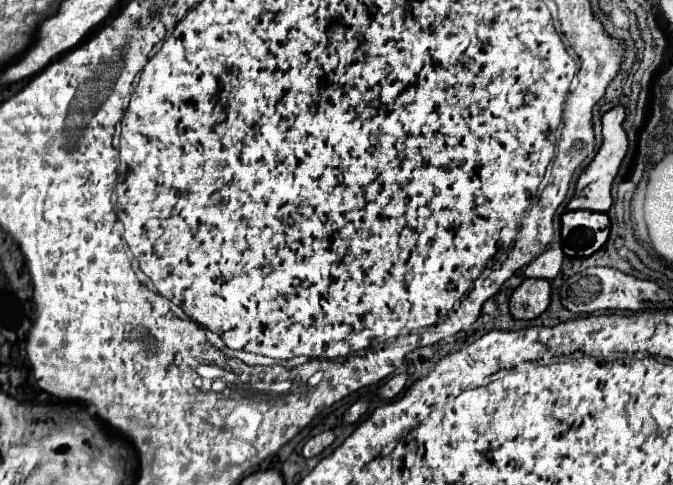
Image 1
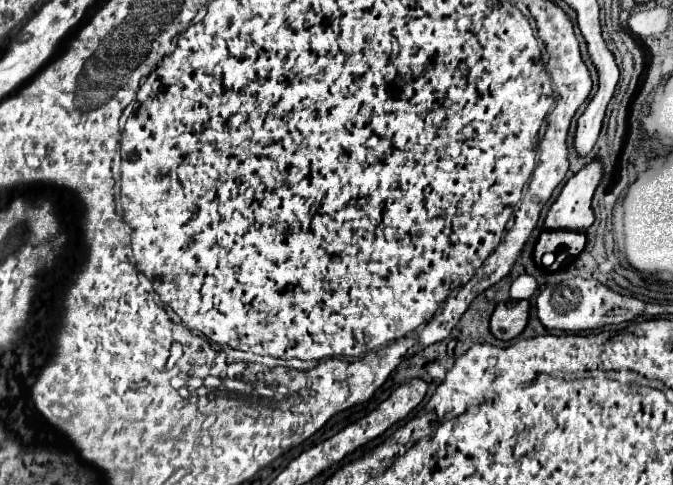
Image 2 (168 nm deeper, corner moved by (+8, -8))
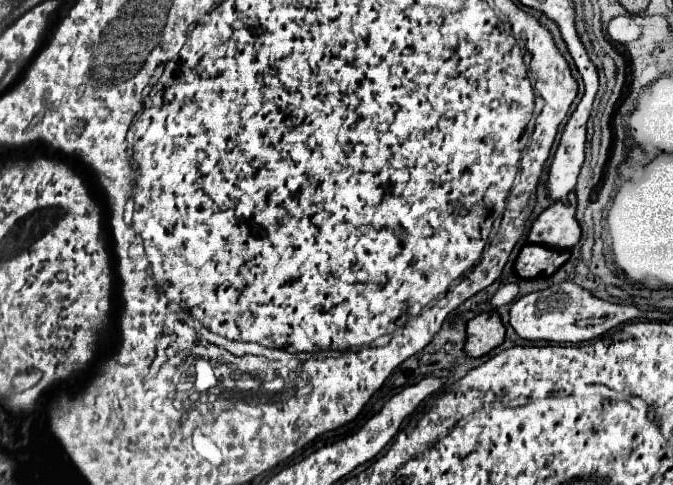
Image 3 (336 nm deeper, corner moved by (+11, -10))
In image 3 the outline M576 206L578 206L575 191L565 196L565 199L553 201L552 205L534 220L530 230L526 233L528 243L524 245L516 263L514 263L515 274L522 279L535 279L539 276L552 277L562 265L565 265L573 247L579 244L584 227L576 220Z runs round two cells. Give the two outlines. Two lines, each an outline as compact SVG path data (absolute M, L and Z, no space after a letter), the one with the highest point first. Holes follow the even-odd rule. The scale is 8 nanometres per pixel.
M575 191L565 196L565 199L553 201L526 233L528 243L545 244L559 250L570 250L578 245L584 227L574 216L576 206L578 201Z
M527 243L522 248L516 263L515 274L522 279L535 279L539 276L552 277L571 258L569 250L559 250L545 244Z

